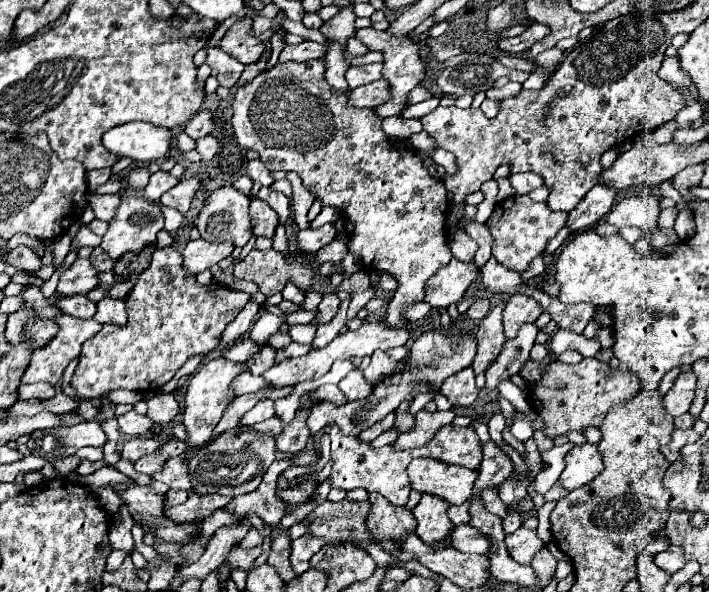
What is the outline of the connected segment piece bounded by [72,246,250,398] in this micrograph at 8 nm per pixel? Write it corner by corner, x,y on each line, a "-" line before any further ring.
172,246
154,250
150,266
138,274
138,280
132,292
126,298
128,324
114,326
104,324
102,330
82,344
82,352
78,358
76,372
72,376
72,386
80,398
98,398
106,392
126,388
126,390
158,390
174,374
184,366
184,362
192,356
208,354
220,342
220,334
224,328
236,318
236,314
246,306
250,294
230,290
220,282
212,282
212,286
200,286
194,276
186,276
182,270
182,254
178,254

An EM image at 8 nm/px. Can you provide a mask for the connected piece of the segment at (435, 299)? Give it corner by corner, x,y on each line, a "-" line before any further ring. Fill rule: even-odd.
452,258
450,264
440,268
440,272
436,276
432,276
432,280
430,280
432,288
426,292
424,300
432,308
442,308
442,306
454,304
464,296
466,288
474,282
476,274
478,274
478,268
474,266
474,262
466,264
466,262

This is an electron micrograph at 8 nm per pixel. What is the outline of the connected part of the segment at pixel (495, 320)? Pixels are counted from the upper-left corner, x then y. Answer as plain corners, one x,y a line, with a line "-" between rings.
498,304
496,308
492,308
478,326
478,332
476,332
478,352
472,362
472,368
476,374
482,374
498,358
502,344
506,340
502,330
502,308
504,304

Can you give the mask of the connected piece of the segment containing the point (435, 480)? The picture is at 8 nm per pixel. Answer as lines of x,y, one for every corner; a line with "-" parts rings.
418,458
408,466
410,484
418,492
430,492
444,498
448,504
462,504
470,498
478,472
442,460

